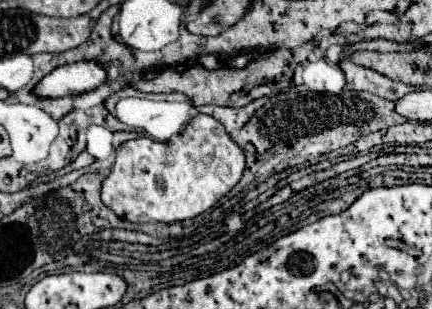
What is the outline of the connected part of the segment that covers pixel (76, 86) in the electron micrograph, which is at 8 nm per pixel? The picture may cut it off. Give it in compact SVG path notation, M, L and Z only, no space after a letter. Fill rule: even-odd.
M79 61L73 65L61 65L45 75L33 89L39 97L63 97L79 95L97 89L107 83L107 73L95 61Z

